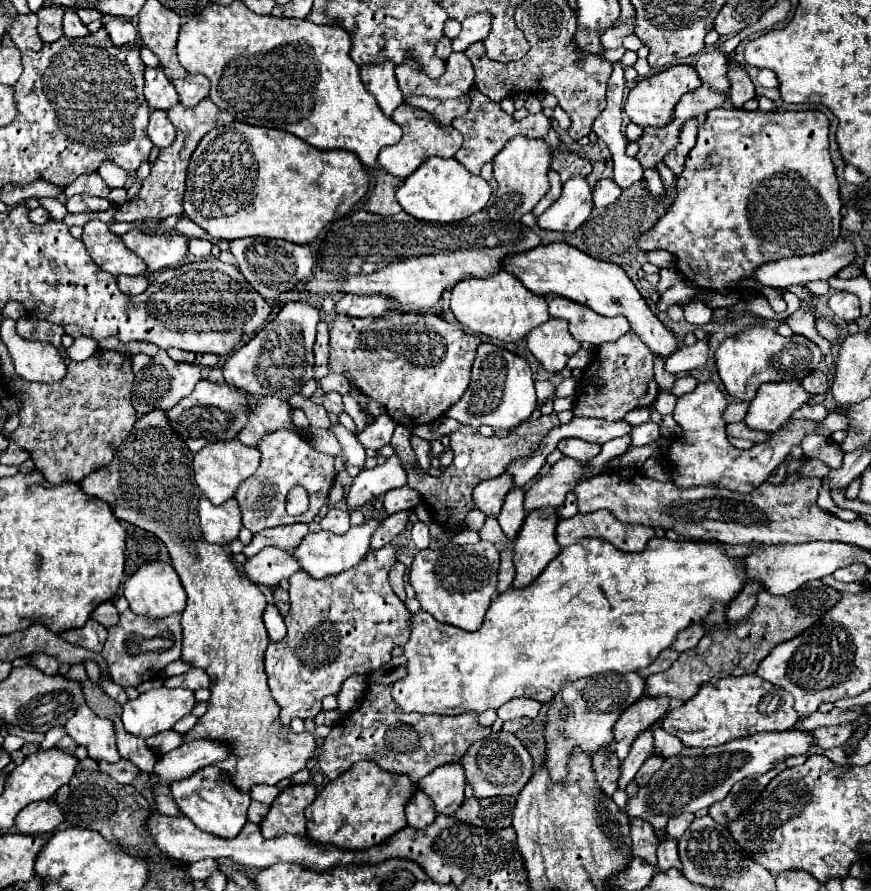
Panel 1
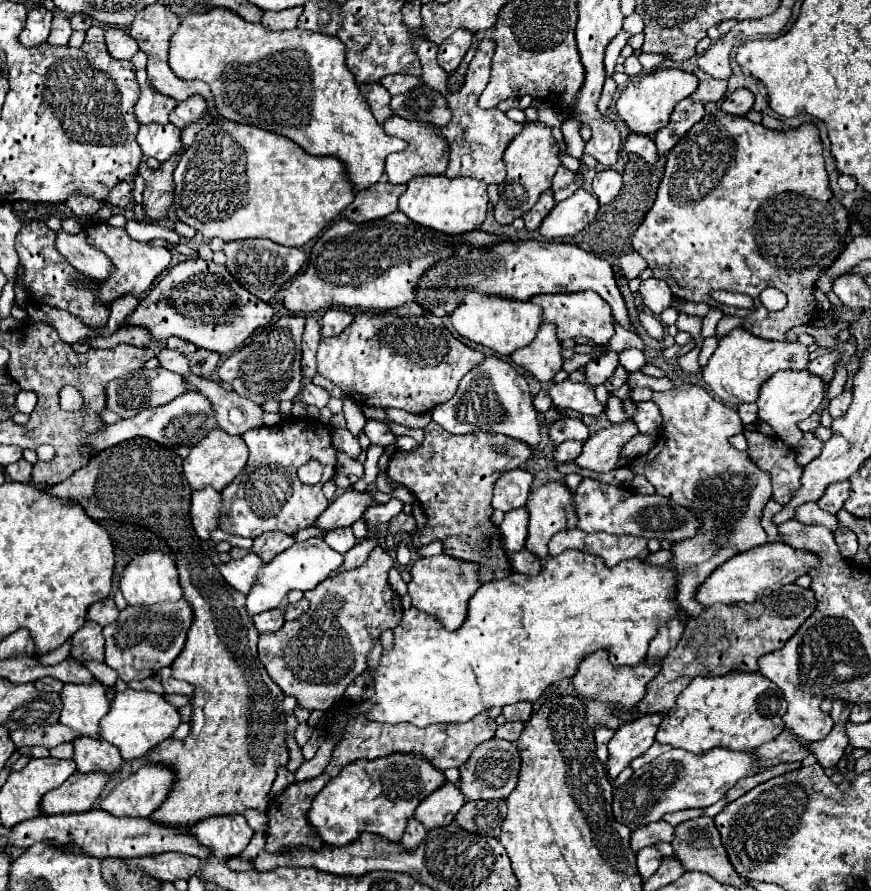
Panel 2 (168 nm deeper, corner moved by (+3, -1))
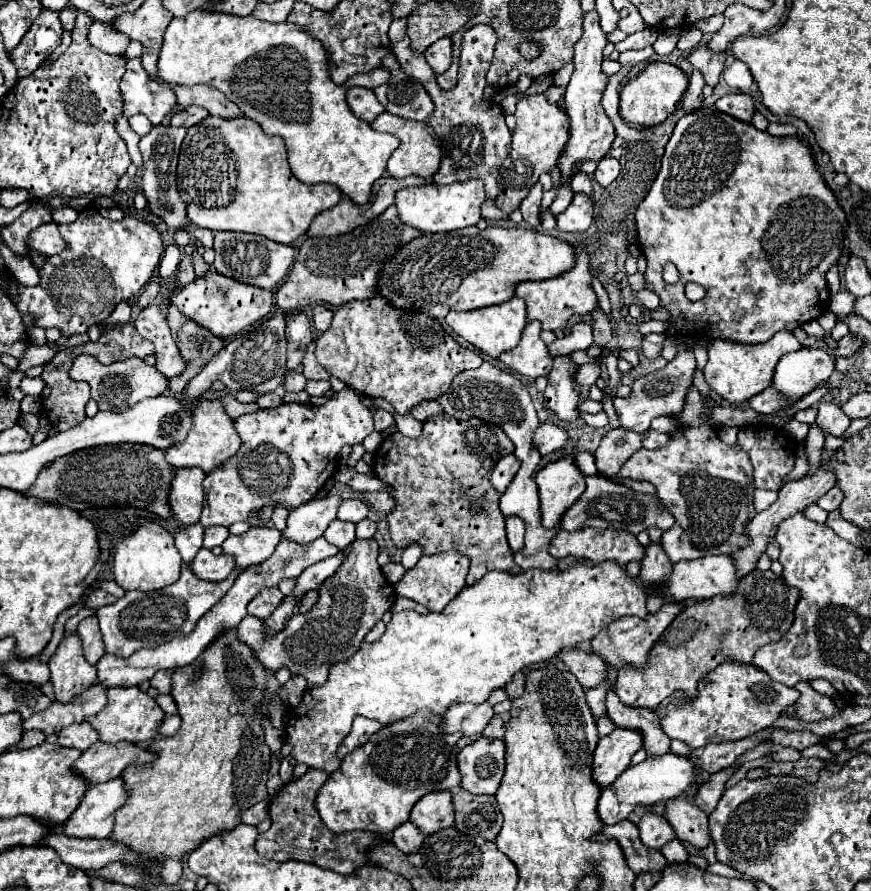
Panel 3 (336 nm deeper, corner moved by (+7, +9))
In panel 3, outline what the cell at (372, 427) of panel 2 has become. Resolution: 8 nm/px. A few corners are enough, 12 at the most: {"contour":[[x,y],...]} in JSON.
{"contour":[[374,410],[378,432],[394,424],[394,416],[386,410]]}

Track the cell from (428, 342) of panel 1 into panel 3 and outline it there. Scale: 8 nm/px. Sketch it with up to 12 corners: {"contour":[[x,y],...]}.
{"contour":[[384,298],[334,312],[328,374],[398,414],[482,356]]}

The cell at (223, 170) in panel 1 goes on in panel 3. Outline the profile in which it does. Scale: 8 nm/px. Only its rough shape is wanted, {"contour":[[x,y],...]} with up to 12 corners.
{"contour":[[250,118],[188,128],[178,192],[213,232],[292,244],[342,200]]}

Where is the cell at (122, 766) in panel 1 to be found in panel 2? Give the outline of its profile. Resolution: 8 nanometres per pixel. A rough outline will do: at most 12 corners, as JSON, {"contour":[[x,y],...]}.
{"contour":[[76,738],[80,772],[120,772],[124,758],[106,740]]}

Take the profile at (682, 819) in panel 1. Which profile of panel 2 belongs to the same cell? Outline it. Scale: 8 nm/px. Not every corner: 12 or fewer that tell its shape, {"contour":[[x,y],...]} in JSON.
{"contour":[[660,820],[634,830],[630,846],[634,852],[672,840],[674,826]]}

